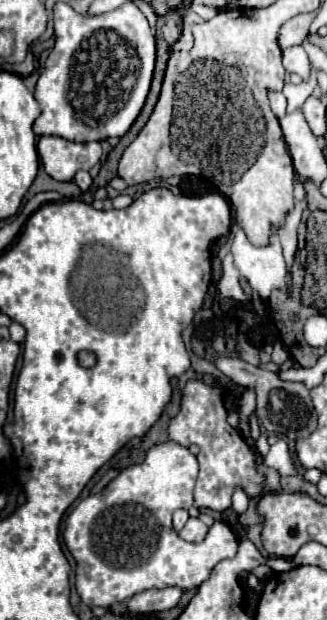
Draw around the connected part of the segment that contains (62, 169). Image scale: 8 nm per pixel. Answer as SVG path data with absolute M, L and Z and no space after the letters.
M53 135L41 137L37 151L45 171L57 181L71 181L79 169L89 171L101 159L101 145L97 141L75 143Z

